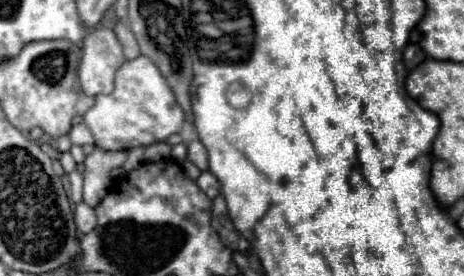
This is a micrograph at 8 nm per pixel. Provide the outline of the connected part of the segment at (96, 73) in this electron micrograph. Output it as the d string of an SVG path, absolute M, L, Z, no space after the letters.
M97 28L83 42L83 58L79 64L79 82L85 94L111 94L117 68L125 62L121 44L113 30Z

